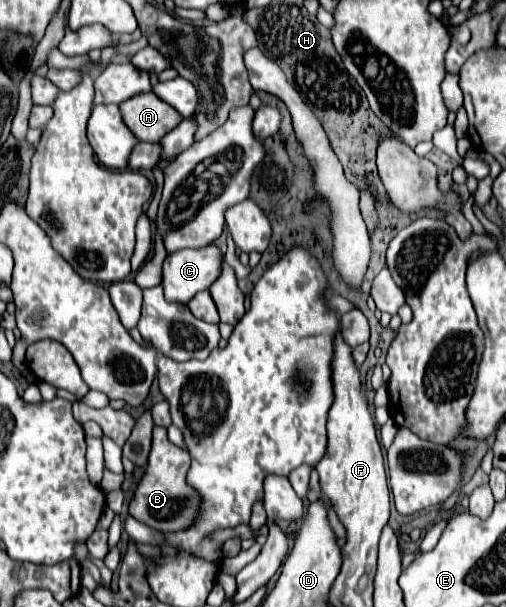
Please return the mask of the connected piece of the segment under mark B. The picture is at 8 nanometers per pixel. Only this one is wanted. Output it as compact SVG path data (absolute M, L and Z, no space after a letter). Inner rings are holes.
M154 427L148 467L144 469L142 481L138 483L136 493L130 501L128 507L130 515L140 523L162 533L176 533L194 525L196 517L200 515L202 499L198 497L198 491L194 491L194 487L188 485L186 481L188 469L190 469L190 453L168 441L166 427Z

